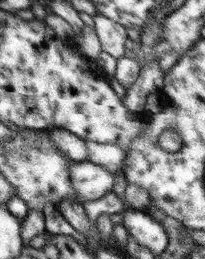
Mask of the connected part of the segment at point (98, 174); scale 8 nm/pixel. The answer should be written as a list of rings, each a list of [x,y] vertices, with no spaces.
[[[88,160],[73,163],[68,171],[70,183],[84,204],[111,191],[115,177],[119,175]]]

